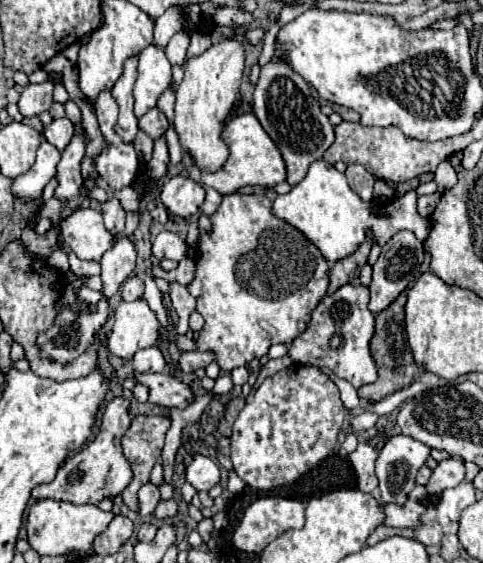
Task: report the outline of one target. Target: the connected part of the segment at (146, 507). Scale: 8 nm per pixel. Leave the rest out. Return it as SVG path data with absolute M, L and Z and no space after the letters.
M146 483L138 491L138 513L140 515L152 515L156 509L156 503L160 499L160 491L154 483Z

